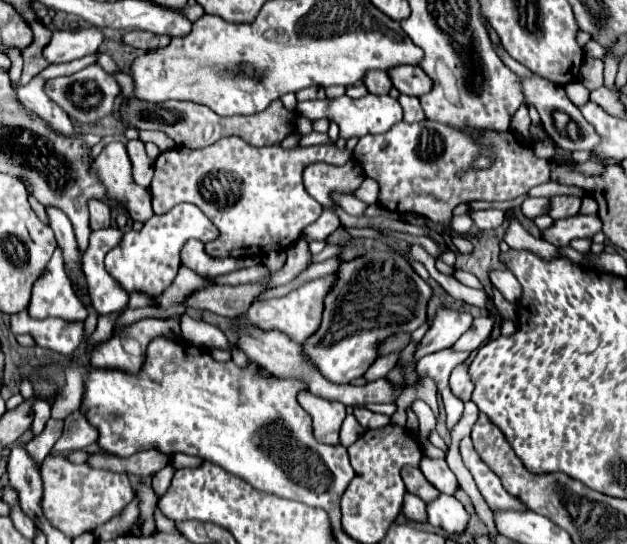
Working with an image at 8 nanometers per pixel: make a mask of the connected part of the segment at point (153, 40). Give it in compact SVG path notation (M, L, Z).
M128 31L122 35L124 45L132 45L132 47L146 52L166 47L168 41L170 41L168 35L154 35L154 33L146 33L146 31Z

